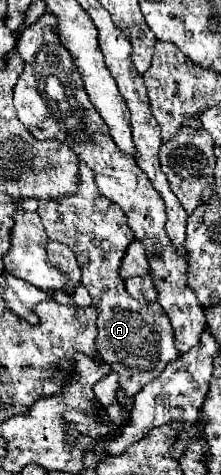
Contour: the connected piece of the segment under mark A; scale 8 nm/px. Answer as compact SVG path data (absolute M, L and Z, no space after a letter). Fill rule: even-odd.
M80 162L78 176L80 186L74 194L40 200L38 214L48 238L66 244L76 254L82 270L82 284L90 292L92 302L98 304L98 352L102 352L102 358L120 376L120 386L126 388L126 396L134 396L144 384L154 380L154 376L160 376L158 368L166 368L168 362L178 358L178 350L174 346L170 320L166 320L162 306L148 304L142 308L142 304L134 302L126 292L124 280L118 276L118 264L134 240L126 224L126 214L118 204L106 200L98 192L94 172L90 172L84 162Z

